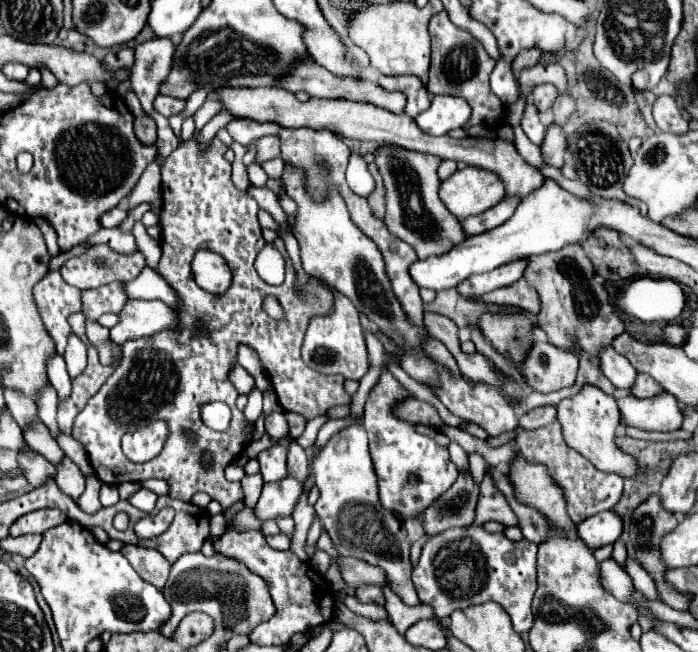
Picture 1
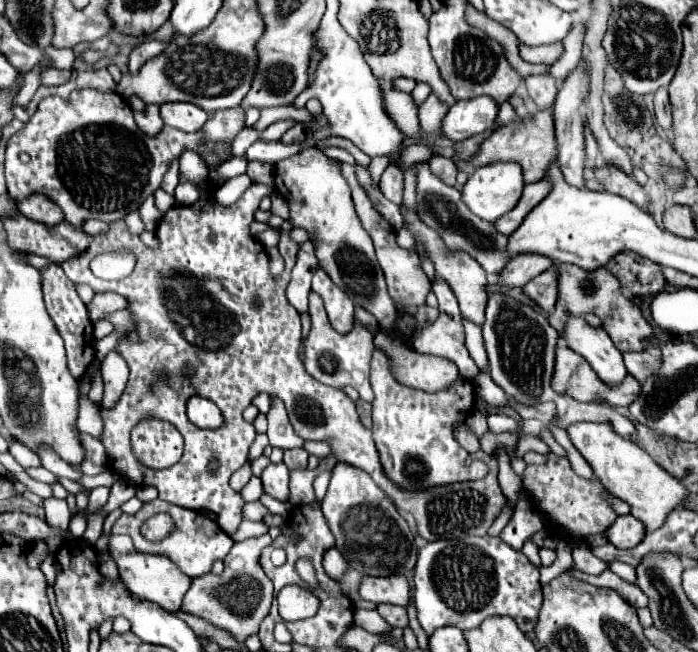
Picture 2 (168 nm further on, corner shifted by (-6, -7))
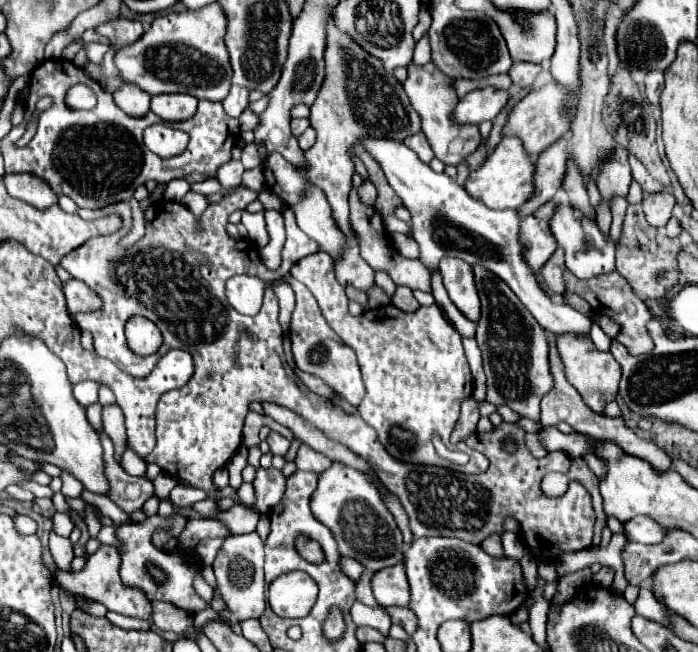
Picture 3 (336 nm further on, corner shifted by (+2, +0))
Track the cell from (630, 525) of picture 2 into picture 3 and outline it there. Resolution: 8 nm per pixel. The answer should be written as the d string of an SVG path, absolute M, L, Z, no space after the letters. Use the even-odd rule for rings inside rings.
M634 517L626 523L622 523L626 539L634 543L646 543L646 545L656 545L664 537L664 529L652 521L650 517Z

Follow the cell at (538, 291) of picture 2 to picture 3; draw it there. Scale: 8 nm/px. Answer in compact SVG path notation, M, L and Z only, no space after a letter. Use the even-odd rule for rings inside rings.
M556 249L554 255L540 269L540 275L542 275L544 283L546 283L546 287L552 293L558 293L558 295L564 293L564 281L562 281L564 269L566 269L566 265L564 265L564 253L562 253L562 249Z

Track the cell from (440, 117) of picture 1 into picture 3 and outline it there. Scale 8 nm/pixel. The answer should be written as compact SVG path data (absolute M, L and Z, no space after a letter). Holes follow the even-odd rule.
M474 89L458 101L452 119L456 125L480 125L482 121L492 121L508 105L508 99L510 93L502 89Z

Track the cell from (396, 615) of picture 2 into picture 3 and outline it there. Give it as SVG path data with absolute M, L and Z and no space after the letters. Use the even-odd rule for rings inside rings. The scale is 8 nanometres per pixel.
M386 607L386 613L390 615L392 623L404 627L404 631L406 631L408 635L414 633L414 629L416 629L416 619L414 619L414 613L412 613L410 609L406 609L406 607Z

